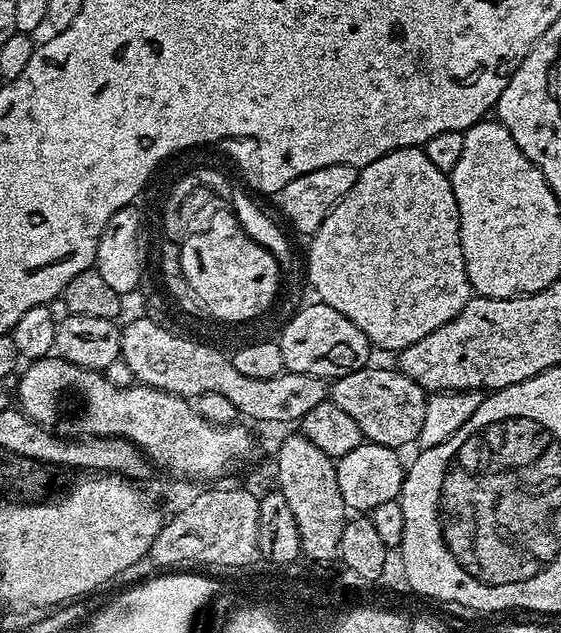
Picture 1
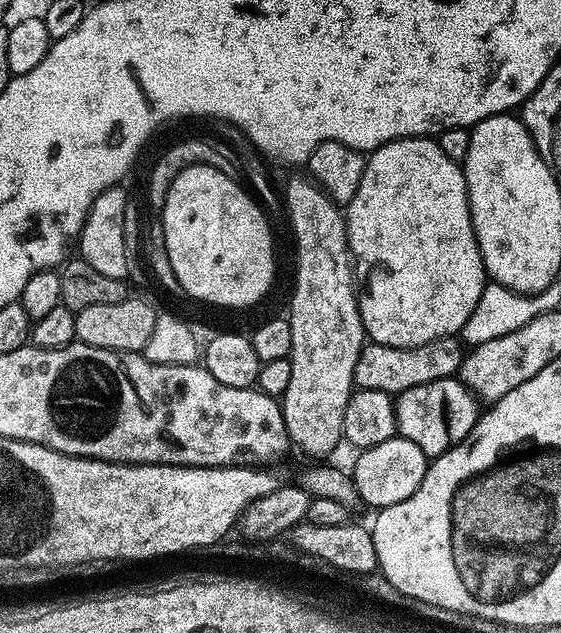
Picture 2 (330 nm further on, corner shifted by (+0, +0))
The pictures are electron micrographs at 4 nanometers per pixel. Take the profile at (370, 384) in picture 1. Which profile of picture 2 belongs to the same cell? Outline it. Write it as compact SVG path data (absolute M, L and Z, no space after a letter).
M451 376L401 392L394 403L399 435L414 442L414 446L418 446L418 450L425 452L429 458L440 456L452 445L465 440L478 419L477 397L463 381Z

